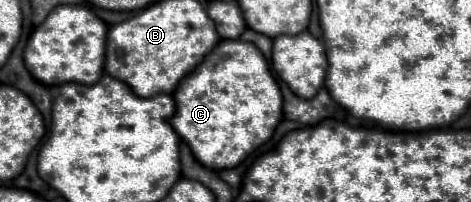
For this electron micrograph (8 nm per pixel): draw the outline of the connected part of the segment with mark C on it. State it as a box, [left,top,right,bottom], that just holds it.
[171,40,283,170]

